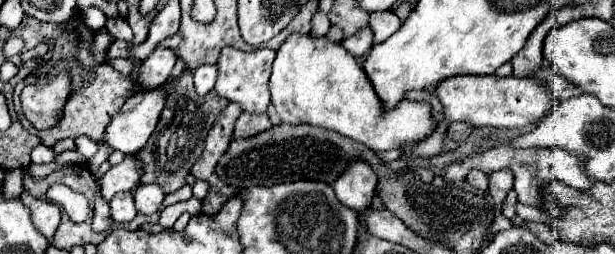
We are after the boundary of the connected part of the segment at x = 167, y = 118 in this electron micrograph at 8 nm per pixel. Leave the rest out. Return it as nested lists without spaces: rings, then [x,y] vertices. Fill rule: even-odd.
[[[184,69],[184,73],[176,79],[174,89],[168,95],[166,107],[160,115],[154,135],[148,139],[148,145],[142,147],[140,159],[144,161],[144,175],[140,183],[156,183],[162,187],[164,193],[174,193],[186,185],[186,175],[190,173],[192,163],[200,157],[204,149],[204,139],[218,117],[218,113],[228,105],[224,97],[210,91],[208,95],[200,97],[194,91],[192,71]]]

